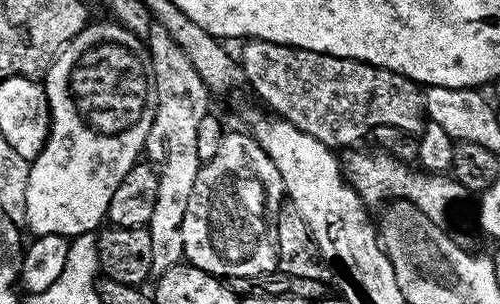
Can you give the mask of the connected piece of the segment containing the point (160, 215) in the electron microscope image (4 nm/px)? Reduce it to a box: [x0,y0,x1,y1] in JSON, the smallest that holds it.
[145,24,209,275]

